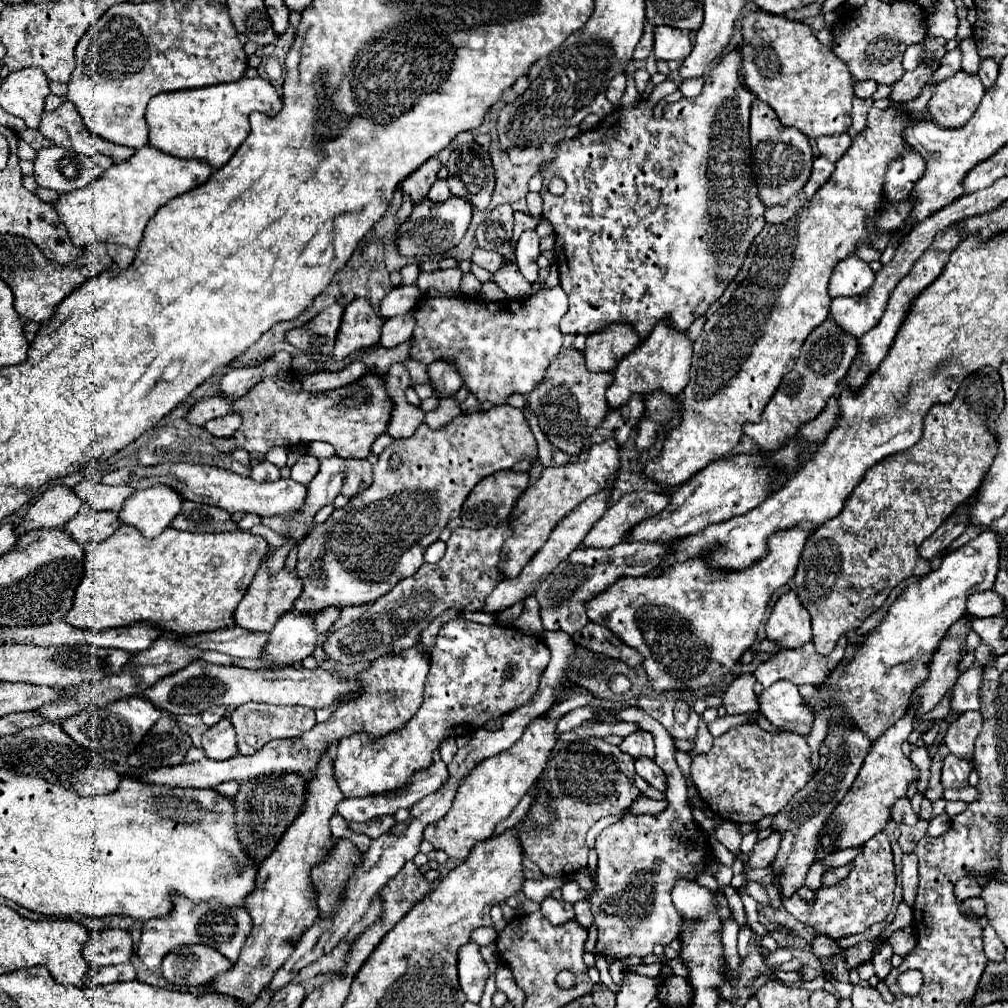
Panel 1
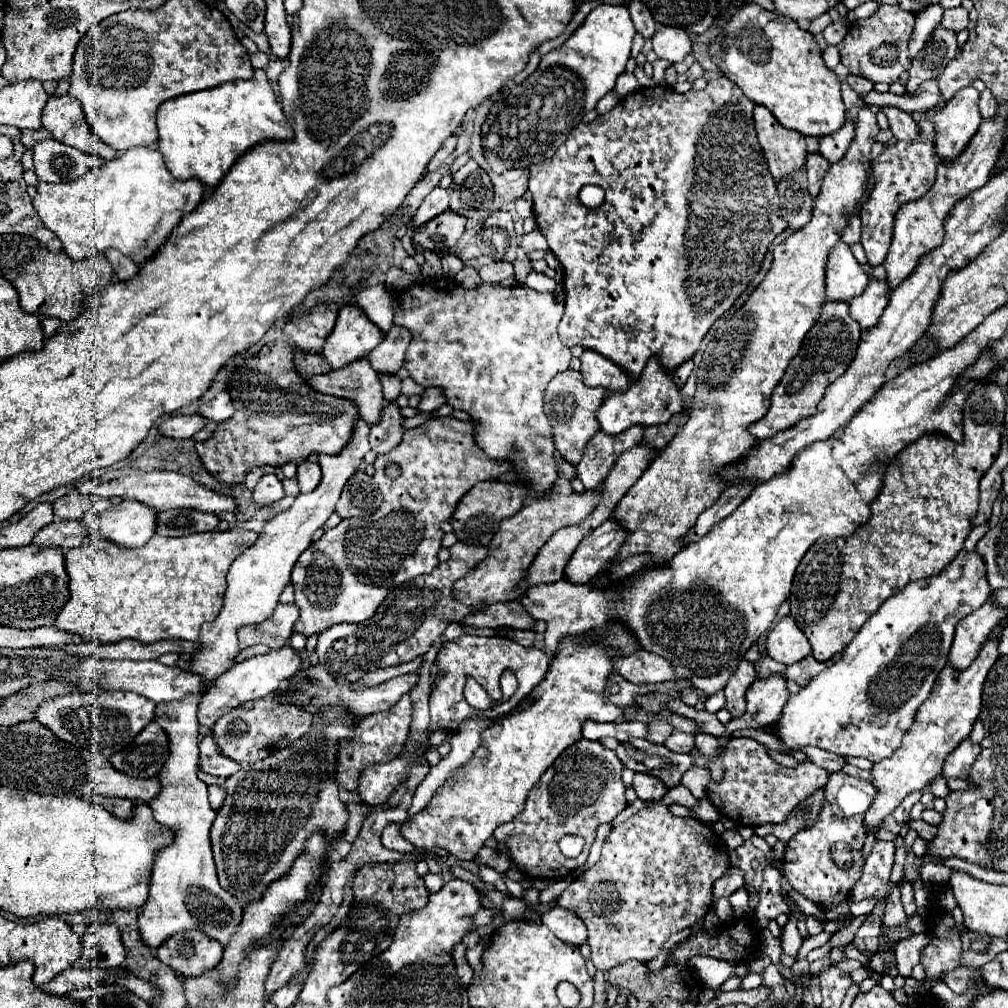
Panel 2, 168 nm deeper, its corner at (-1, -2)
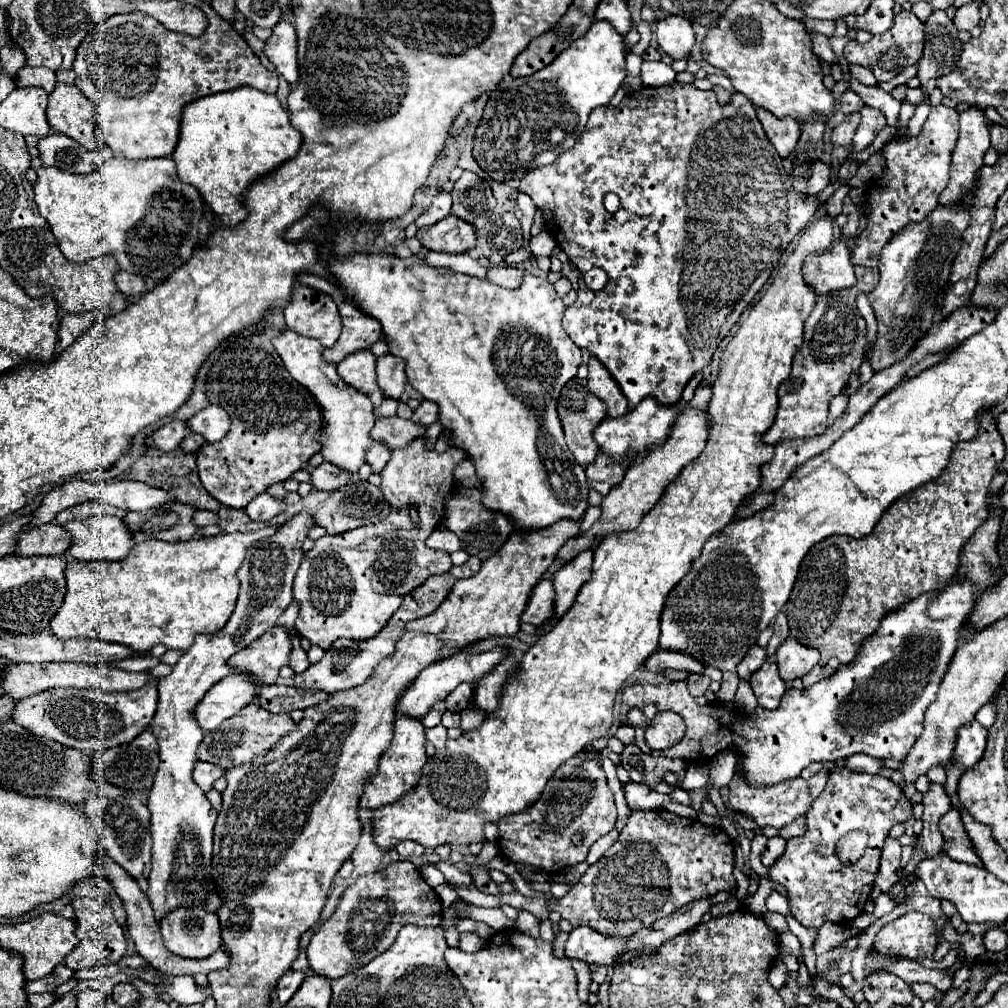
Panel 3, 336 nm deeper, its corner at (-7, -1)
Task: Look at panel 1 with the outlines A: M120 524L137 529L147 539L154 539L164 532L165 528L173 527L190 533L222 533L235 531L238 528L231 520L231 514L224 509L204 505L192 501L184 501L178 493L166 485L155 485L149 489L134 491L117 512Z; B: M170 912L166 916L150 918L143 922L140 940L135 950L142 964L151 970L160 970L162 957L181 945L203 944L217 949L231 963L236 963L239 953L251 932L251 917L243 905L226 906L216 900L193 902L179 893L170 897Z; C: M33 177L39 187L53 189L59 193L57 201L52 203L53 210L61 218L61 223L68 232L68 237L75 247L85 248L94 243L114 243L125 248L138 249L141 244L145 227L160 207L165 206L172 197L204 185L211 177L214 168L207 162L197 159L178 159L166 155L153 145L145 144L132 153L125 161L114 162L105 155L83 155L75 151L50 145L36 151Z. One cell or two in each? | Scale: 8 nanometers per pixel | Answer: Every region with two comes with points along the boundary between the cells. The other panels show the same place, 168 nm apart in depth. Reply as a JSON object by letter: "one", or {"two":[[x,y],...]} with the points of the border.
{"A":{"two":[[183,500],[176,515],[170,521],[170,525]]},"B":"one","C":{"two":[[114,164],[101,172],[83,188],[69,190],[60,194]]}}

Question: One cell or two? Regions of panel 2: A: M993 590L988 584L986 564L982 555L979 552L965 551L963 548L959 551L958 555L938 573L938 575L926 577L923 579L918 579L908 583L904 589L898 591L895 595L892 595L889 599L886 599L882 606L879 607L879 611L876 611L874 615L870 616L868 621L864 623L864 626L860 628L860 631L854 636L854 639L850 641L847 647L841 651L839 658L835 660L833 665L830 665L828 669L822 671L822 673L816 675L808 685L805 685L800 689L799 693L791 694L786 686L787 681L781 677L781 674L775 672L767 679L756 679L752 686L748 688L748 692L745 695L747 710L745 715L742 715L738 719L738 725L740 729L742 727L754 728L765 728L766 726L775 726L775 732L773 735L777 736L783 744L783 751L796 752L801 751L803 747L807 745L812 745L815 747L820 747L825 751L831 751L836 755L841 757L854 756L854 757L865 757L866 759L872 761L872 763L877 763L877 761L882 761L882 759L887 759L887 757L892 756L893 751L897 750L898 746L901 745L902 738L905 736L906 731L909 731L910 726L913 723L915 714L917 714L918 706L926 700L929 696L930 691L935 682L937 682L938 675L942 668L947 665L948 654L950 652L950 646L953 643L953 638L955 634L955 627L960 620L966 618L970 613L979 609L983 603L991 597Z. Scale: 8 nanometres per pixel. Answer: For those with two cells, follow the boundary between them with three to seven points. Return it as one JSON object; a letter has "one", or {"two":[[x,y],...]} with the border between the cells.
{"A":{"two":[[790,693],[783,706],[781,715],[774,723],[775,725]]}}

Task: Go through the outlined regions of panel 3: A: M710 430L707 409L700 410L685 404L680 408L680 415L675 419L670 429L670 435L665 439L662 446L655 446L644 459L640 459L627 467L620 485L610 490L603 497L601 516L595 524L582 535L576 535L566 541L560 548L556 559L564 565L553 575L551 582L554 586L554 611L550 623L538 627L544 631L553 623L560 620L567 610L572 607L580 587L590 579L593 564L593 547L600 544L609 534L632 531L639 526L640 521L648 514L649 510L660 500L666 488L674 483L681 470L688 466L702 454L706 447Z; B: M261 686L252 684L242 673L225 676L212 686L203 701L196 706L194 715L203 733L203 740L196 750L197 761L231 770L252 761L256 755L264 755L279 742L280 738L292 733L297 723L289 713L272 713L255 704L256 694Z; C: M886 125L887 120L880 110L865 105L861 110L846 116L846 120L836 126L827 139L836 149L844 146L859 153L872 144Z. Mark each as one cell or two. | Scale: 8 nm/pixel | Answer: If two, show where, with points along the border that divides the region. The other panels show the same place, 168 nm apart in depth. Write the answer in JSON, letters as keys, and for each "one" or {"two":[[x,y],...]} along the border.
{"A":{"two":[[592,549],[584,549],[563,563]]},"B":{"two":[[254,701],[225,719],[215,729],[204,732]]},"C":{"two":[[859,111],[860,118],[853,133],[850,147]]}}

